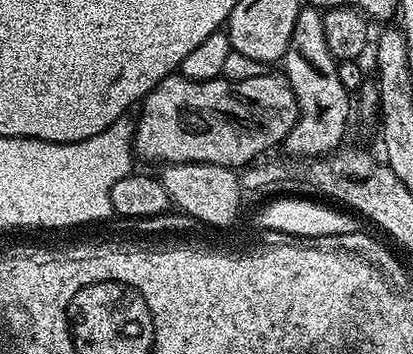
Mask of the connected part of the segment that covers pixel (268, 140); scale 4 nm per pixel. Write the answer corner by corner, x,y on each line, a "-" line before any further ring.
275,70
264,71
267,72
264,76
247,76
244,80
220,78
209,82
197,82
178,74
167,76
142,100
138,109
134,155
140,161
160,160
163,166
205,162
238,169
258,161
266,148
278,149
299,121
299,107
286,76
271,71

